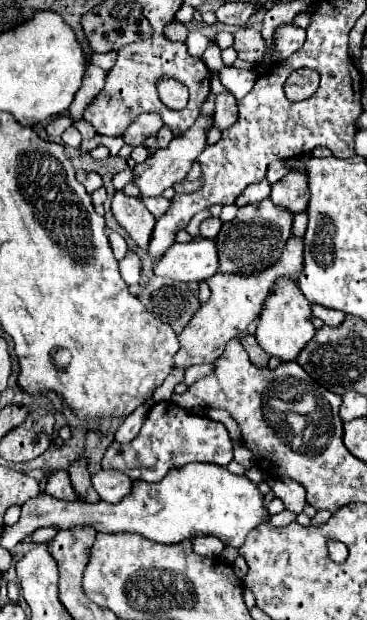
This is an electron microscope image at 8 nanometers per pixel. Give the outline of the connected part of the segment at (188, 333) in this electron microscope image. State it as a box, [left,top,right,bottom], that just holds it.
[173,235,303,369]

